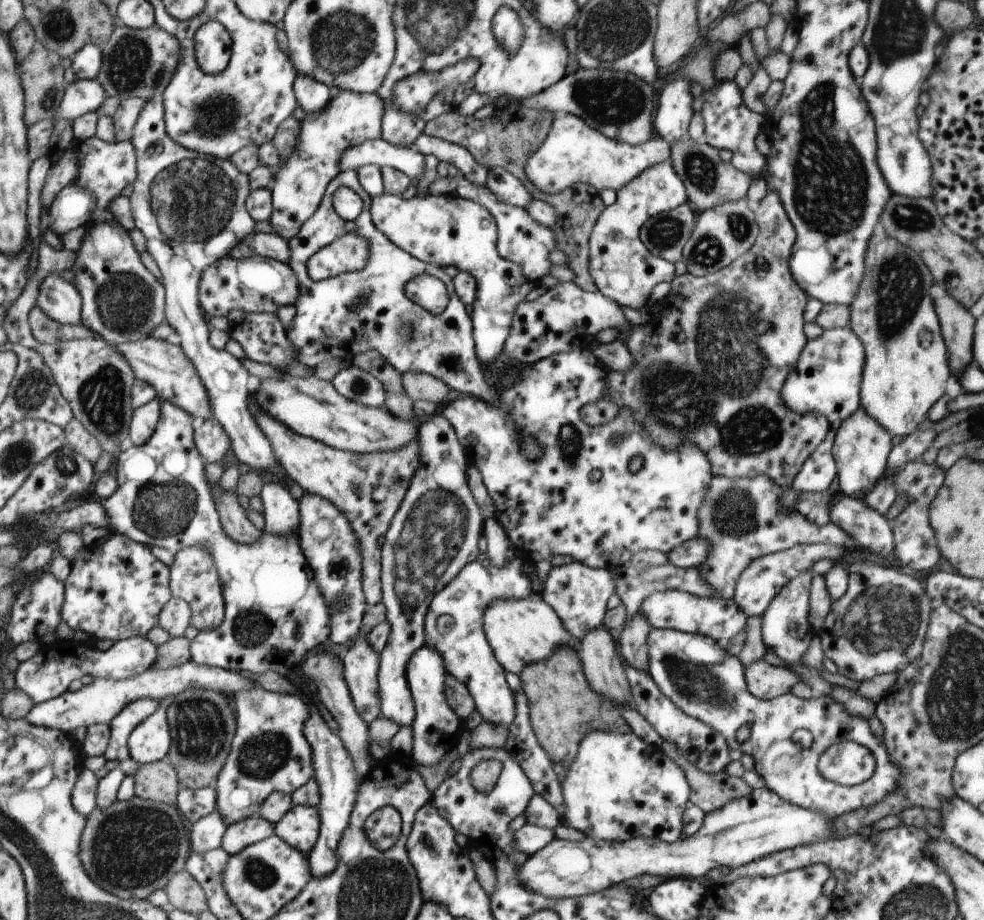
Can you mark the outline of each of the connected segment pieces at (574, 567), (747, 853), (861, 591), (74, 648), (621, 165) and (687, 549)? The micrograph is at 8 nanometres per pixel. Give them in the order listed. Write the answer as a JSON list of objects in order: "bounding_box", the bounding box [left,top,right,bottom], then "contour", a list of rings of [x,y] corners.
[{"bounding_box":[539,562,615,642],"contour":[[[571,562],[565,566],[551,568],[539,596],[543,598],[543,602],[547,602],[547,606],[555,610],[563,628],[569,632],[571,640],[579,642],[589,630],[595,630],[603,624],[607,612],[605,602],[609,600],[611,594],[615,594],[615,580],[609,570],[595,570],[585,564]]]},{"bounding_box":[519,788,829,898],"contour":[[[761,788],[753,790],[749,796],[733,800],[725,804],[723,808],[709,812],[701,824],[701,828],[685,838],[681,836],[679,840],[671,842],[661,842],[657,838],[631,838],[631,840],[595,840],[595,838],[583,838],[581,842],[567,842],[553,838],[545,848],[537,850],[533,856],[527,858],[523,868],[519,870],[519,882],[529,888],[531,892],[537,892],[545,898],[579,898],[595,892],[603,892],[611,888],[613,884],[619,884],[629,878],[637,878],[641,874],[657,874],[657,876],[667,876],[667,878],[699,878],[705,876],[711,868],[717,866],[729,866],[729,870],[739,868],[743,864],[755,862],[767,854],[775,854],[781,850],[791,850],[795,846],[803,844],[815,844],[823,842],[829,836],[829,820],[823,814],[817,814],[813,810],[805,810],[799,806],[793,806],[779,798],[773,790]]]},{"bounding_box":[819,560,933,682],"contour":[[[871,560],[853,562],[853,564],[847,564],[845,570],[849,576],[847,592],[843,594],[841,600],[831,604],[825,624],[819,630],[825,658],[829,658],[839,668],[839,674],[849,676],[857,682],[871,680],[877,674],[903,670],[903,666],[909,666],[911,662],[915,662],[915,658],[921,656],[925,632],[929,624],[929,614],[933,610],[933,604],[929,602],[923,590],[923,584],[919,584],[915,578],[907,576],[905,572],[897,568],[889,568],[887,562],[881,562],[881,560],[879,562],[871,562]]]},{"bounding_box":[13,636,157,704],"contour":[[[147,636],[115,642],[109,650],[103,650],[103,652],[83,648],[75,642],[59,640],[57,644],[49,644],[49,646],[43,644],[41,650],[33,658],[17,666],[17,670],[13,672],[15,688],[23,690],[33,700],[33,704],[41,704],[65,694],[71,680],[77,680],[81,676],[93,676],[93,678],[103,678],[103,680],[127,680],[137,674],[143,674],[151,668],[151,664],[155,662],[155,656],[157,656],[157,648],[155,644],[149,642]]]},{"bounding_box":[525,114,671,196],"contour":[[[553,114],[551,130],[545,142],[539,146],[535,154],[529,156],[525,164],[525,176],[531,180],[529,186],[537,188],[549,196],[565,192],[575,184],[589,184],[599,192],[605,188],[619,190],[633,178],[637,178],[643,170],[669,160],[671,148],[667,142],[655,138],[645,144],[625,144],[619,140],[611,140],[603,136],[599,130],[591,128],[587,122],[573,114]]]},{"bounding_box":[667,538,713,568],"contour":[[[695,538],[679,544],[675,550],[667,554],[667,564],[673,564],[677,568],[701,568],[705,560],[709,558],[713,548],[713,542],[707,538]]]}]

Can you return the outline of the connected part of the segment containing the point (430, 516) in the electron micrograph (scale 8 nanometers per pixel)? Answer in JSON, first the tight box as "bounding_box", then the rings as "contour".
{"bounding_box":[377,412,485,728],"contour":[[[435,412],[419,426],[419,466],[411,478],[411,484],[407,488],[407,494],[403,498],[403,504],[395,512],[393,520],[389,522],[389,528],[385,532],[385,542],[381,546],[381,604],[385,606],[385,616],[391,626],[387,644],[379,652],[379,672],[377,672],[377,696],[379,696],[379,712],[381,718],[387,718],[395,722],[401,728],[411,728],[415,720],[415,704],[407,686],[405,668],[409,662],[409,656],[419,650],[425,644],[423,634],[423,620],[427,614],[427,608],[431,604],[431,598],[439,594],[469,562],[475,562],[479,550],[477,542],[483,536],[485,516],[479,512],[479,506],[475,504],[469,484],[467,484],[467,460],[463,456],[463,448],[457,440],[457,434],[453,426],[447,422],[445,416]]]}

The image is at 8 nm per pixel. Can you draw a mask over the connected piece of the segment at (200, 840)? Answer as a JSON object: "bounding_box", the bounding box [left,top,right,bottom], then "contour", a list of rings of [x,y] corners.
{"bounding_box":[189,806,227,854],"contour":[[[215,806],[207,816],[199,818],[193,824],[193,828],[189,832],[189,836],[191,836],[191,850],[195,854],[203,854],[203,852],[209,852],[213,848],[219,848],[225,830],[227,830],[227,824],[225,824],[219,808]]]}

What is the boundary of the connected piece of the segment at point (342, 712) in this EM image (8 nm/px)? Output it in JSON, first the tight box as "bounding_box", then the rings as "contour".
{"bounding_box":[299,654,371,780],"contour":[[[317,654],[317,656],[309,656],[305,658],[301,664],[299,664],[299,672],[301,676],[305,678],[311,678],[319,690],[319,700],[321,704],[329,710],[329,714],[335,718],[339,730],[337,730],[337,736],[341,738],[343,746],[349,750],[353,762],[355,762],[355,772],[357,772],[357,778],[363,780],[365,774],[369,772],[371,768],[371,762],[367,760],[367,748],[369,748],[369,736],[367,736],[367,724],[359,718],[359,714],[355,712],[355,706],[353,706],[353,700],[351,700],[351,694],[349,694],[349,688],[345,684],[345,678],[343,678],[343,662],[339,656],[333,656],[333,654]]]}

